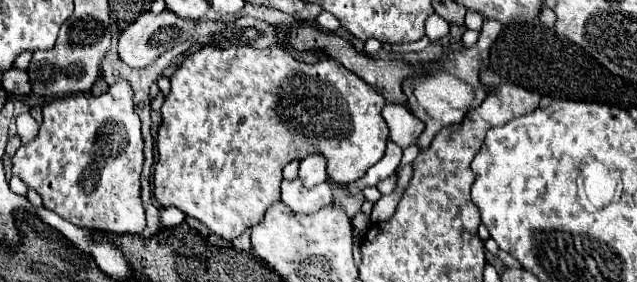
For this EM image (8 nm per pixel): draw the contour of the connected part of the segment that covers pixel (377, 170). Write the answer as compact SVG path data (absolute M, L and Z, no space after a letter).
M388 140L384 158L382 158L380 162L376 162L376 164L368 170L368 174L366 174L364 178L360 178L360 180L354 182L354 184L346 184L344 188L346 188L348 192L362 192L364 186L376 186L380 180L386 180L386 178L390 178L390 176L394 174L394 170L396 170L398 164L400 164L400 158L402 158L402 148L396 146L392 140Z

